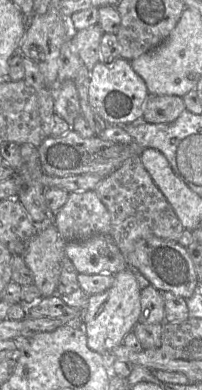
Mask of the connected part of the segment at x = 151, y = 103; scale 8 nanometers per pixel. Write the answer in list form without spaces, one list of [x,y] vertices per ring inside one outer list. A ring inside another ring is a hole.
[[[149,94],[144,102],[142,120],[147,123],[171,123],[185,110],[181,96]]]

